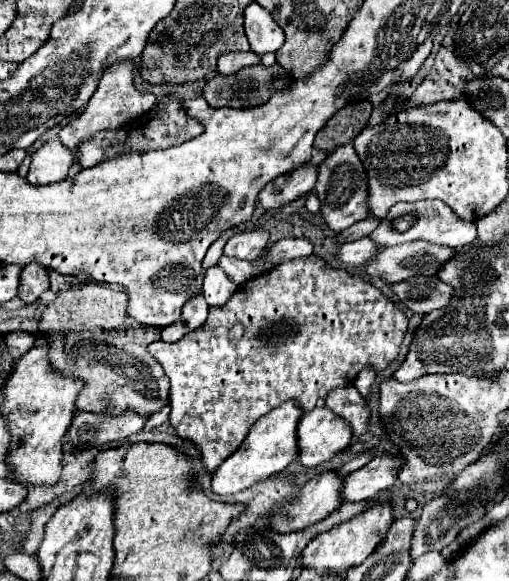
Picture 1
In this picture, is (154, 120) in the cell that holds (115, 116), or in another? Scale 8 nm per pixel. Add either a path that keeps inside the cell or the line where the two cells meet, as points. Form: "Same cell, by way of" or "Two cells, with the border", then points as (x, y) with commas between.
Two cells, with the border (83, 139), (89, 138), (91, 135), (97, 134), (102, 130), (115, 130), (122, 127), (125, 123), (138, 119), (157, 104), (157, 99)

